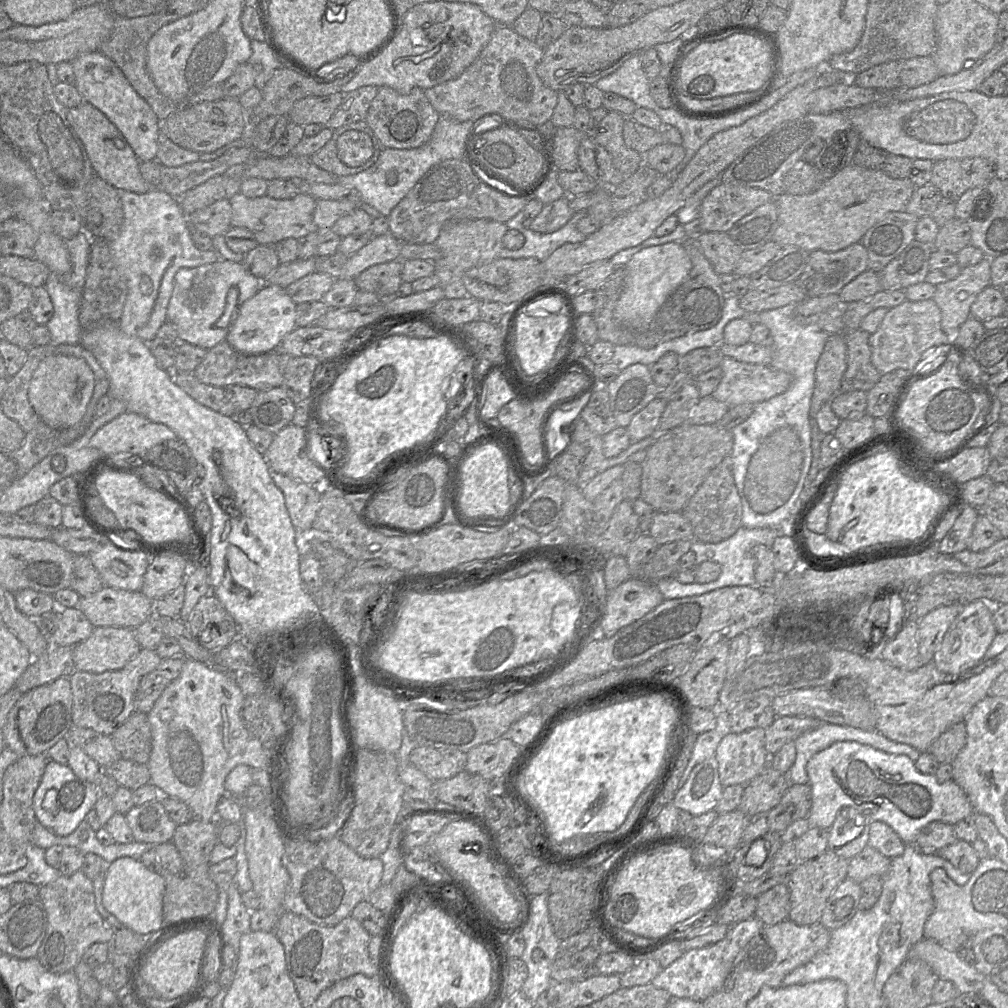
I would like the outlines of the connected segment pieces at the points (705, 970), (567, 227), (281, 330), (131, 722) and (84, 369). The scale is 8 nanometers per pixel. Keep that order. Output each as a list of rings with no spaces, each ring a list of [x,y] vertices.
[[[754,916],[734,924],[721,941],[704,948],[685,951],[681,957],[662,969],[651,984],[667,991],[672,999],[703,1001],[723,987],[737,955],[763,928],[762,922]]]
[[[518,212],[505,224],[524,235],[524,245],[518,250],[502,248],[497,258],[520,259],[536,258],[544,261],[552,252],[565,243],[576,243],[585,239],[586,235],[577,230],[576,224],[586,212],[574,212],[568,222],[552,233],[539,233],[523,226],[524,212]]]
[[[263,283],[260,289],[240,307],[225,339],[236,351],[246,355],[275,351],[282,339],[296,328],[296,303],[285,288]]]
[[[134,710],[109,735],[120,757],[146,764],[152,749],[151,725],[148,713]]]
[[[54,355],[43,359],[31,378],[28,388],[29,402],[51,428],[66,428],[78,423],[86,413],[94,391],[94,374],[90,366],[80,358]]]

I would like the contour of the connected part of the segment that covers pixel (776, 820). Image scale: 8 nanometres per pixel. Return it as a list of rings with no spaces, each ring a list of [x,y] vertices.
[[[790,785],[780,802],[767,813],[768,832],[781,835],[793,822],[807,818],[810,808],[809,785]]]

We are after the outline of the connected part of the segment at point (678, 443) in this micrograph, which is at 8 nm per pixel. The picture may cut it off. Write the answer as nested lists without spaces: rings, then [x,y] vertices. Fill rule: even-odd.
[[[685,422],[667,432],[657,433],[641,463],[640,497],[656,512],[682,511],[707,475],[730,455],[732,448],[732,431],[716,424]]]

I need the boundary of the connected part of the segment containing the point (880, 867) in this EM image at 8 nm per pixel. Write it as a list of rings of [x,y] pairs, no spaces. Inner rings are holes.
[[[866,846],[848,861],[847,877],[860,884],[870,876],[883,877],[890,869],[891,859]]]

